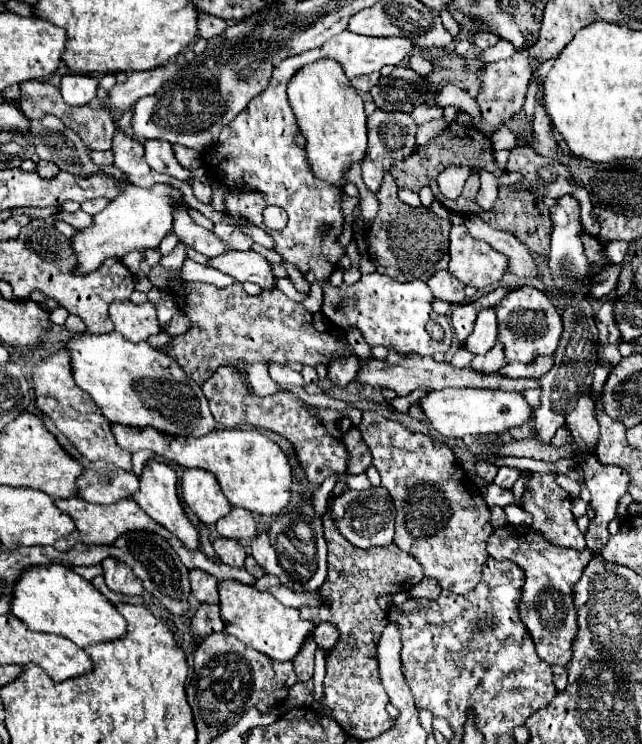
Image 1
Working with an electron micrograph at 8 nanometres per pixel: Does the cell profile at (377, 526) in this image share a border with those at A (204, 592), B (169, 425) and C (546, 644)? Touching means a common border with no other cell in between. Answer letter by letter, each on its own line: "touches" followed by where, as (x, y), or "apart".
A: apart
B: apart
C: apart

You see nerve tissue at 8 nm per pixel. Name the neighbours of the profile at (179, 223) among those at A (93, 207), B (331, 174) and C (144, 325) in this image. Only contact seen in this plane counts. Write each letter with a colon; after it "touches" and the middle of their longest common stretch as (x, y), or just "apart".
A: apart
B: apart
C: apart

